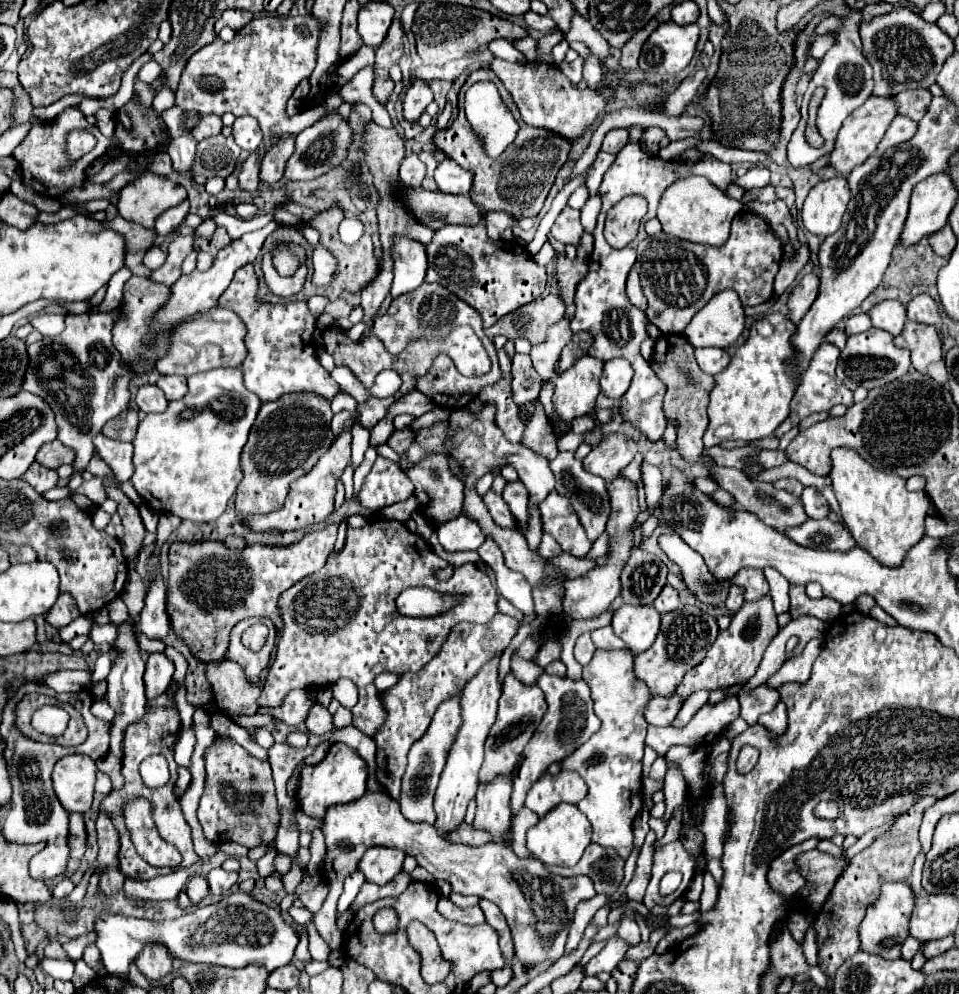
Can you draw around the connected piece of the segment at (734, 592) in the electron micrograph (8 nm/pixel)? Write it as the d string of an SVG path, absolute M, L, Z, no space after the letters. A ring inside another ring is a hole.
M732 586L732 590L728 590L726 608L736 612L736 610L740 610L742 604L744 604L744 590L740 590L740 586Z

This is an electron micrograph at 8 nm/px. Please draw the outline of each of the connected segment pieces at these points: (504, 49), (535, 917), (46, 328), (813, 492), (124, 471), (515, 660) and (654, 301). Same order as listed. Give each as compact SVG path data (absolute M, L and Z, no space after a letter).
M494 40L488 44L488 50L496 56L496 58L502 58L502 60L508 60L508 62L524 62L524 54L518 52L508 40Z
M378 790L378 792L366 792L362 798L358 798L356 802L348 802L348 804L340 804L340 806L330 806L326 816L324 816L324 838L326 838L326 860L324 860L324 878L330 882L330 894L324 902L324 906L314 914L314 926L318 930L318 934L326 940L326 944L332 950L340 950L342 948L342 934L336 928L336 902L342 894L342 884L344 878L348 874L352 874L362 858L362 854L366 852L366 848L372 846L392 846L392 848L400 848L406 854L412 854L418 864L422 868L426 868L436 880L446 880L450 882L452 890L458 894L474 894L480 898L486 898L490 902L494 902L502 914L506 916L506 922L510 926L512 932L512 940L514 940L514 950L516 950L516 958L522 962L522 966L526 970L534 970L538 964L552 960L556 962L558 958L564 956L564 946L566 946L566 938L568 938L568 926L572 924L574 918L574 908L576 902L580 900L588 900L592 898L594 886L592 886L592 878L588 876L572 876L572 878L562 878L562 876L554 876L548 874L540 862L534 860L522 860L518 858L510 846L504 846L502 842L490 842L484 846L464 846L464 844L452 844L446 842L438 830L426 822L408 822L408 818L402 816L398 802L394 802L392 798L388 798L386 792Z
M42 314L42 316L34 316L30 324L34 326L34 330L38 330L44 336L56 336L64 330L64 316L62 314Z
M812 486L804 488L800 500L802 500L804 510L806 510L806 514L808 514L810 518L826 518L826 516L828 516L830 506L828 506L828 502L824 500L824 496L818 492L818 488L812 488Z
M98 434L94 438L94 446L96 446L100 458L120 478L120 482L128 482L132 478L132 470L134 470L134 466L132 466L132 450L134 450L134 446L132 444L110 440L110 438L104 438L102 434Z
M512 656L510 666L512 666L512 674L514 674L520 682L524 682L524 684L532 684L532 682L536 682L538 674L544 672L542 666L534 664L532 660L522 660L522 658L518 658L518 656Z
M738 214L732 220L730 238L720 246L704 246L672 238L666 232L648 236L638 244L636 268L642 290L648 298L646 316L662 332L682 332L692 316L708 304L708 300L726 288L738 292L742 306L758 306L774 292L774 276L784 256L782 242L774 236L768 222L754 214Z

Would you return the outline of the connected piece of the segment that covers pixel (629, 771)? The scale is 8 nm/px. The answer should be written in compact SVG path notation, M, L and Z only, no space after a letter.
M596 650L590 664L584 666L584 680L590 686L594 712L602 720L602 728L572 756L564 758L562 768L578 772L588 785L588 794L577 807L592 824L592 842L614 848L626 860L634 848L632 820L642 808L642 756L648 730L644 706L652 694L636 678L634 658L626 650Z

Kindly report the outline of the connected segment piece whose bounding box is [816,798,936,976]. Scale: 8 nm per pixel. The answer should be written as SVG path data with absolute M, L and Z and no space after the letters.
M922 798L912 806L912 810L904 812L888 832L878 836L868 848L864 848L860 854L856 854L850 860L850 866L846 872L838 878L836 886L832 888L828 900L822 906L822 914L816 920L816 932L818 932L818 954L820 954L820 968L834 976L834 972L840 968L840 964L858 952L860 938L858 938L858 926L864 920L868 904L876 902L880 894L882 880L906 880L912 872L914 858L920 854L920 842L918 842L918 828L922 822L922 812L930 808L936 800L934 798Z

